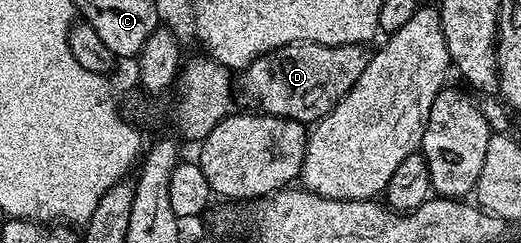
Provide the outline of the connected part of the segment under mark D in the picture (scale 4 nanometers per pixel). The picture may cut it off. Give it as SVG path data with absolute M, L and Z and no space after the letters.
M289 43L246 64L240 83L240 95L263 115L291 119L313 125L360 81L360 73L368 69L371 52L361 43L329 47L323 43Z

